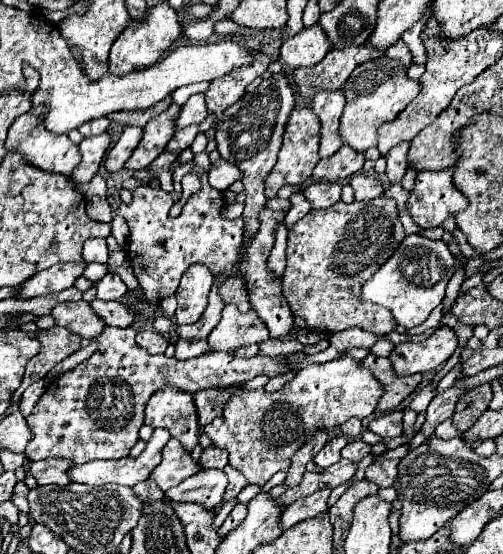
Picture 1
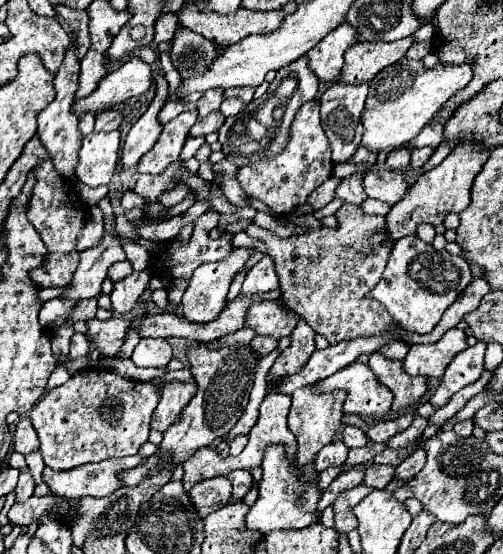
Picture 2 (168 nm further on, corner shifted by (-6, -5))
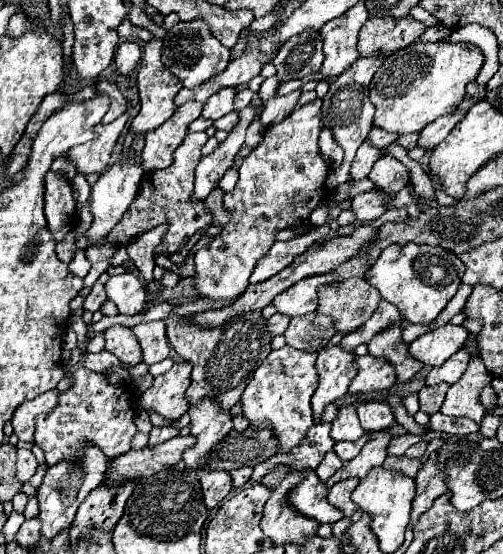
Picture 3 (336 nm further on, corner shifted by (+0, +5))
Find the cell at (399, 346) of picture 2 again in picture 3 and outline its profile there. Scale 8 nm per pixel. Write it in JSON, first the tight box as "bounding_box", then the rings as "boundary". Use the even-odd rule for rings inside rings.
{"bounding_box":[403,322,431,344],"boundary":[[[427,322],[427,324],[407,324],[405,328],[403,328],[403,338],[405,338],[405,342],[407,344],[411,344],[415,338],[419,338],[421,334],[427,334],[429,332],[429,326],[431,322]]]}

